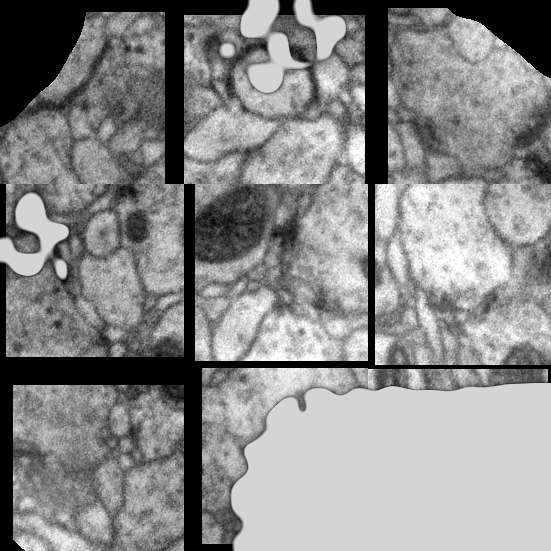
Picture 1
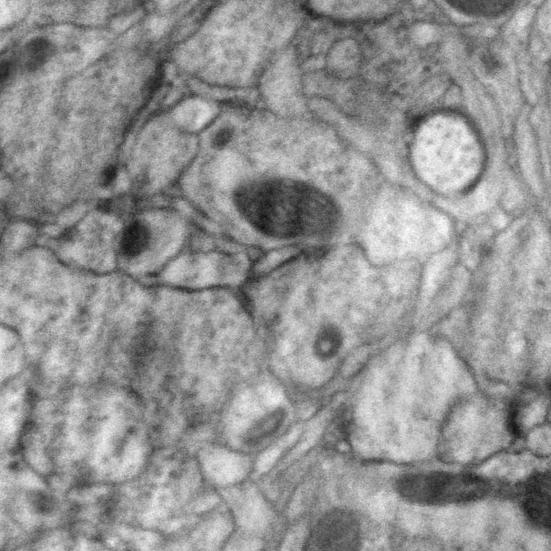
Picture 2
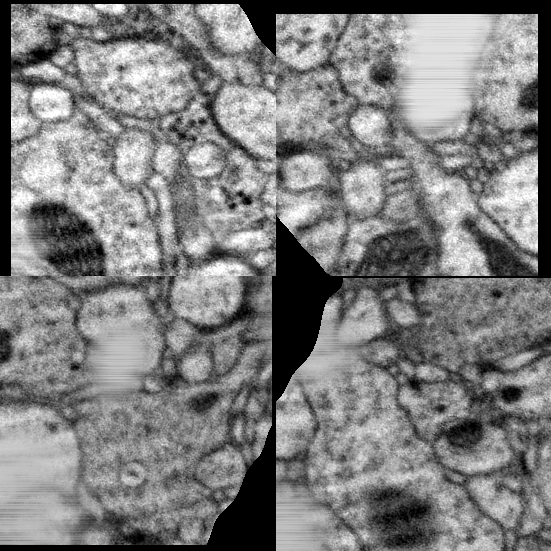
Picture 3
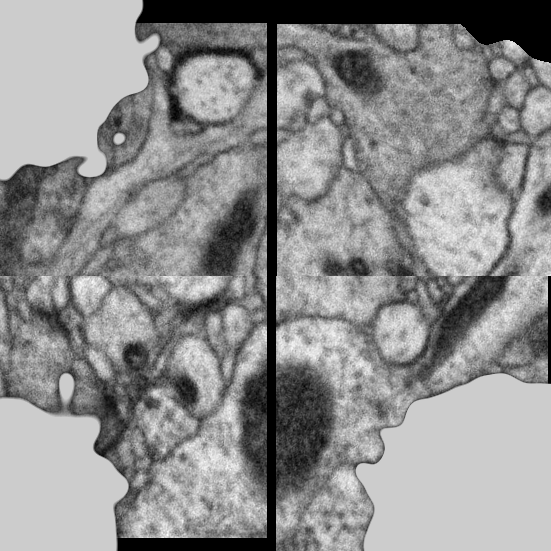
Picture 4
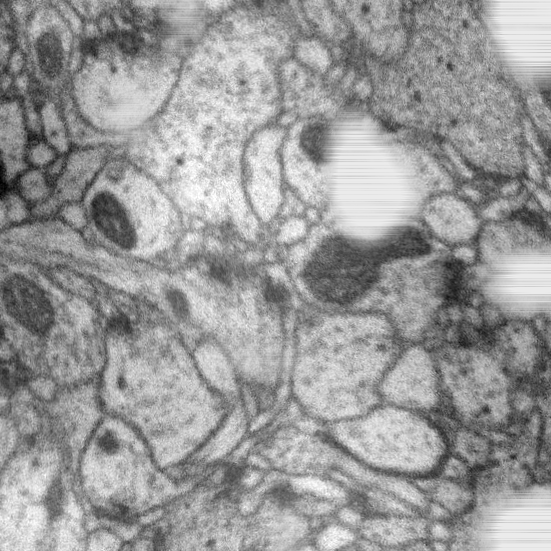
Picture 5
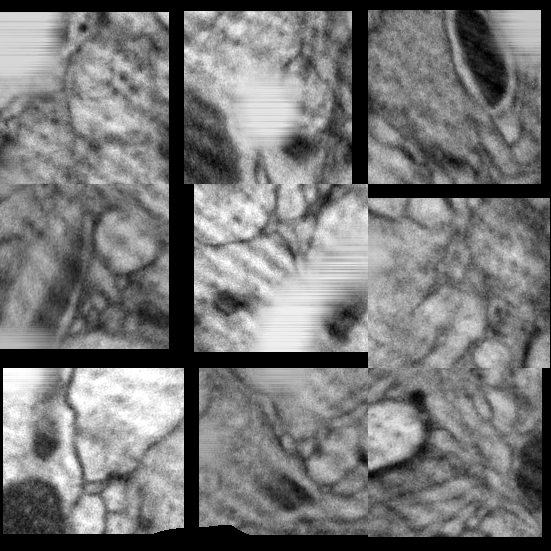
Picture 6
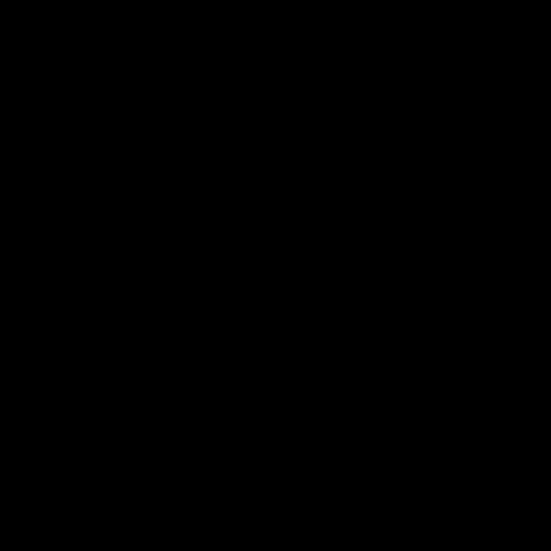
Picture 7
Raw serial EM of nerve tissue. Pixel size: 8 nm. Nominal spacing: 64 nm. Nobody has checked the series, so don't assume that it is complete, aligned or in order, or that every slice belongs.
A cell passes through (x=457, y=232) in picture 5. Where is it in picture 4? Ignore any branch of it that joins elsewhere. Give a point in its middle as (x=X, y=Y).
(x=87, y=288)

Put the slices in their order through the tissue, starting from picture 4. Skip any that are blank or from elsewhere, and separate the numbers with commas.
4, 6, 3, 2, 1, 5

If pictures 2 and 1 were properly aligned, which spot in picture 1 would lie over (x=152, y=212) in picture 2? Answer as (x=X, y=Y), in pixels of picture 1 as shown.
(x=158, y=329)

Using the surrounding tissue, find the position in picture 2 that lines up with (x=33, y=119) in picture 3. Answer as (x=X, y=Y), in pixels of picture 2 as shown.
(x=187, y=139)

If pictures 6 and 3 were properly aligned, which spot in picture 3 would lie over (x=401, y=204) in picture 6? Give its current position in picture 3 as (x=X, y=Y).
(x=28, y=121)

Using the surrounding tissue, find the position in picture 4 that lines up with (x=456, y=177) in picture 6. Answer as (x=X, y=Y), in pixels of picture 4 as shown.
(x=45, y=293)

